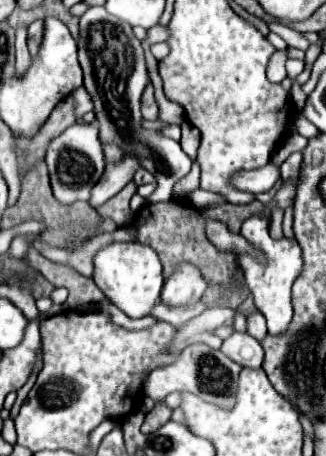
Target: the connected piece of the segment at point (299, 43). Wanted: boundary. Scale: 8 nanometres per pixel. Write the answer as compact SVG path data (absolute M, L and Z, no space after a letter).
M268 24L270 26L270 30L272 32L276 32L278 36L282 36L284 40L286 40L286 44L288 46L296 46L296 48L300 48L300 50L308 50L308 40L300 34L300 32L296 32L296 30L292 30L292 28L286 28L286 26L282 26L282 24Z

